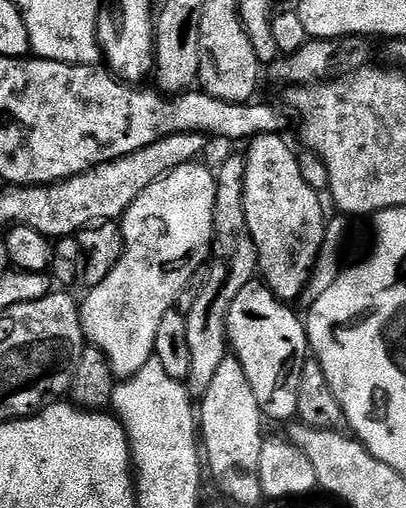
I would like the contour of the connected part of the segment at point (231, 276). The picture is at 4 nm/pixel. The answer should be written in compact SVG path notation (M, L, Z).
M244 154L229 155L221 163L221 168L216 168L217 177L217 231L229 238L229 272L225 275L225 280L221 283L221 288L217 291L217 296L213 299L213 304L206 311L197 311L194 315L188 316L187 341L191 345L191 357L193 367L189 370L189 379L204 385L209 382L209 377L213 373L213 368L221 362L223 352L221 346L226 346L229 334L227 333L227 313L231 309L231 301L243 289L243 285L254 282L258 274L257 247L253 236L249 234L245 226L245 174L247 165Z

